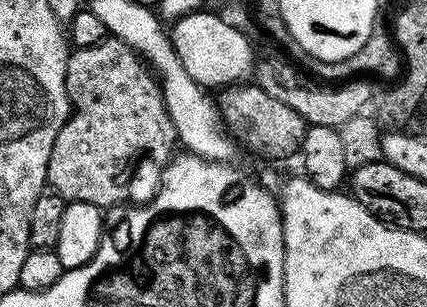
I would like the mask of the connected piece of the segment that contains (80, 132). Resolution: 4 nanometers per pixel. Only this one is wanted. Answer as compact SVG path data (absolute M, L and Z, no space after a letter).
M110 36L92 46L72 49L67 56L67 95L71 101L71 114L53 140L53 152L49 152L47 186L68 202L84 202L100 208L118 207L127 194L127 181L135 161L148 150L155 158L166 159L177 146L175 125L165 108L163 87L159 79L132 46L126 46L120 38Z

